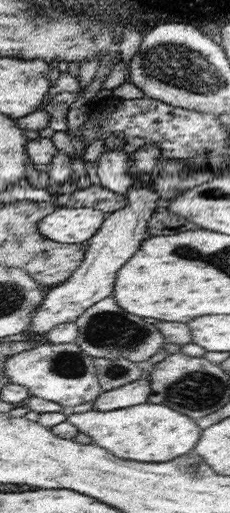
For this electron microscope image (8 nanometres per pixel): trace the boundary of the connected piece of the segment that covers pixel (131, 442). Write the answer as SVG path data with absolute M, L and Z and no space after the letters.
M149 401L108 411L92 409L85 413L73 413L67 420L79 433L93 439L93 444L105 448L111 454L147 463L169 462L177 456L193 452L202 431L194 418L164 404L151 404Z

